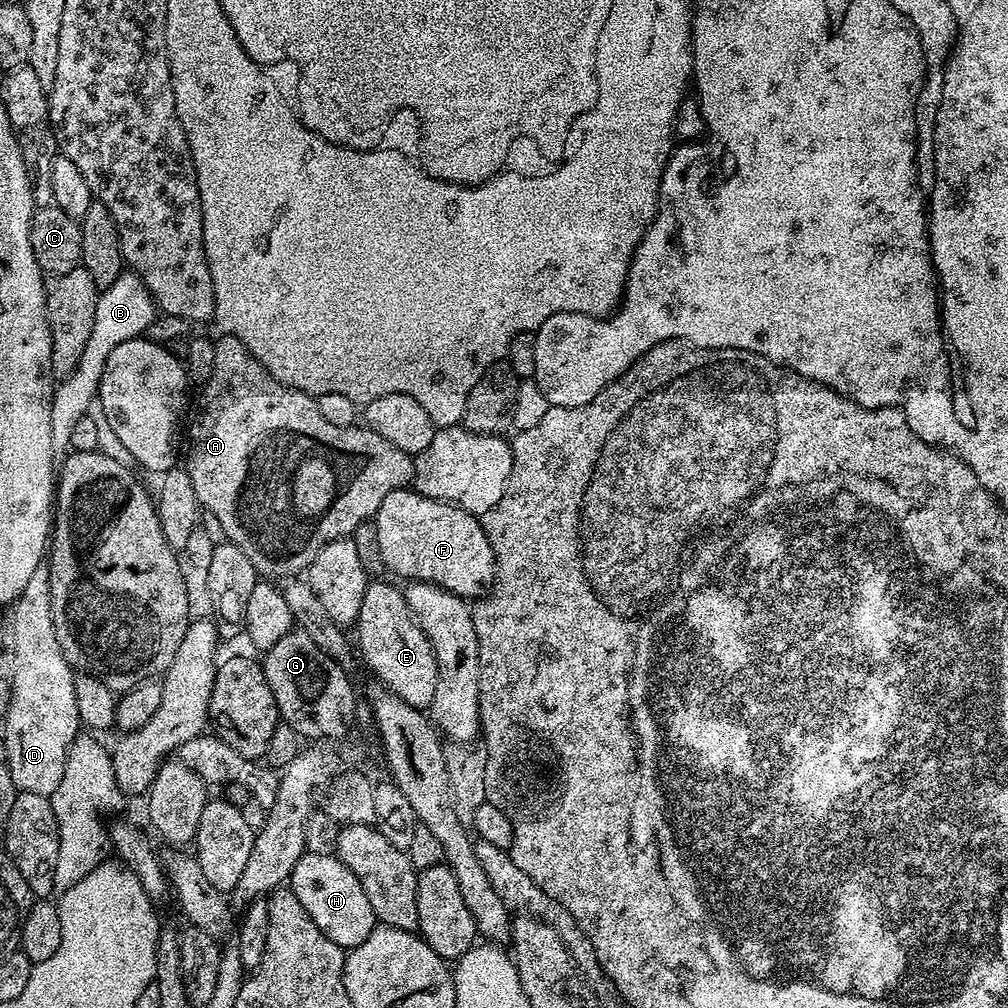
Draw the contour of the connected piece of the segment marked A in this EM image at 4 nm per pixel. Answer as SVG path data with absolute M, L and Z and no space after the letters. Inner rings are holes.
M221 335L215 341L214 350L214 374L210 374L208 383L203 385L204 397L200 400L200 409L192 420L192 425L186 428L186 444L188 440L188 461L186 467L190 474L190 482L194 482L194 494L198 494L198 502L204 512L214 514L218 522L222 522L227 536L227 543L236 544L254 562L257 573L264 578L276 578L272 576L284 576L283 578L296 578L301 575L311 564L312 559L326 546L335 540L343 540L351 537L352 532L360 524L369 523L375 517L378 506L382 506L382 498L399 488L407 488L412 482L413 457L407 452L398 450L394 442L386 442L382 434L375 432L367 426L334 426L334 422L326 422L316 405L317 397L308 393L286 386L270 375L266 366L238 342L238 338Z

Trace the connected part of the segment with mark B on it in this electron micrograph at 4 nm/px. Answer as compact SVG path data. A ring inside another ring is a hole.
M125 270L110 287L103 289L96 297L94 310L94 330L90 330L90 342L86 342L86 350L82 350L82 358L78 358L78 366L69 376L63 377L52 389L52 405L50 406L50 446L53 461L63 461L68 455L72 443L70 434L74 425L93 411L100 395L102 370L106 370L106 358L114 346L122 346L122 342L130 342L143 337L148 328L156 320L158 309L152 295L146 290L135 272Z

